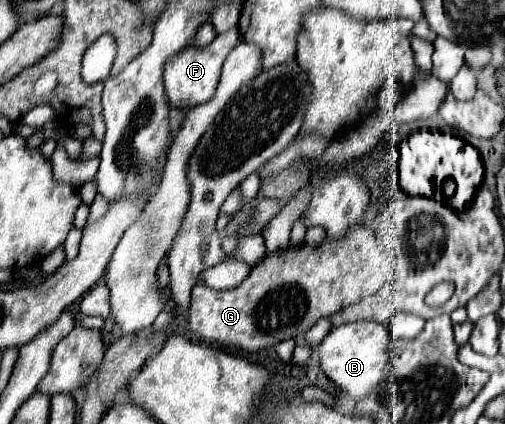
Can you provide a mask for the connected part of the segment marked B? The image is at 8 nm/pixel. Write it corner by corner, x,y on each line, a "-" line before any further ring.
351,322
333,328
317,348
321,370
325,376
353,400
363,400
389,376
391,372
391,348
389,328
377,322

